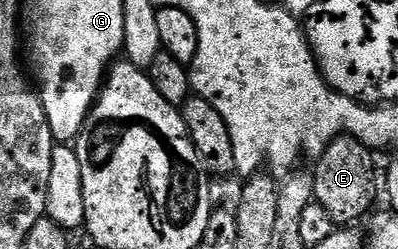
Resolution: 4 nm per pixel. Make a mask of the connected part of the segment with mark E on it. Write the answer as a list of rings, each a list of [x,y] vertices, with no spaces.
[[[341,135],[322,151],[315,163],[319,164],[312,168],[315,201],[331,215],[335,225],[354,226],[357,220],[365,221],[371,215],[378,192],[380,196],[380,180],[374,177],[374,156],[375,153],[356,138]]]

